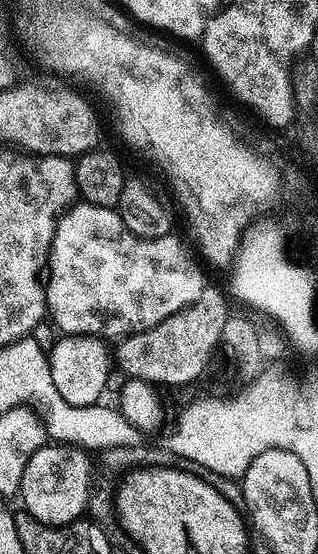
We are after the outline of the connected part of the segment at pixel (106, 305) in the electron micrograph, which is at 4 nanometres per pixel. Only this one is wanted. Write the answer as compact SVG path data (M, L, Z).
M84 203L70 205L58 216L53 241L47 250L47 280L44 286L48 320L53 320L58 334L98 336L102 339L120 339L163 323L163 319L195 303L195 299L199 299L201 292L207 288L207 281L201 274L202 266L193 262L190 246L182 241L176 235L159 239L136 237L127 231L116 209Z

